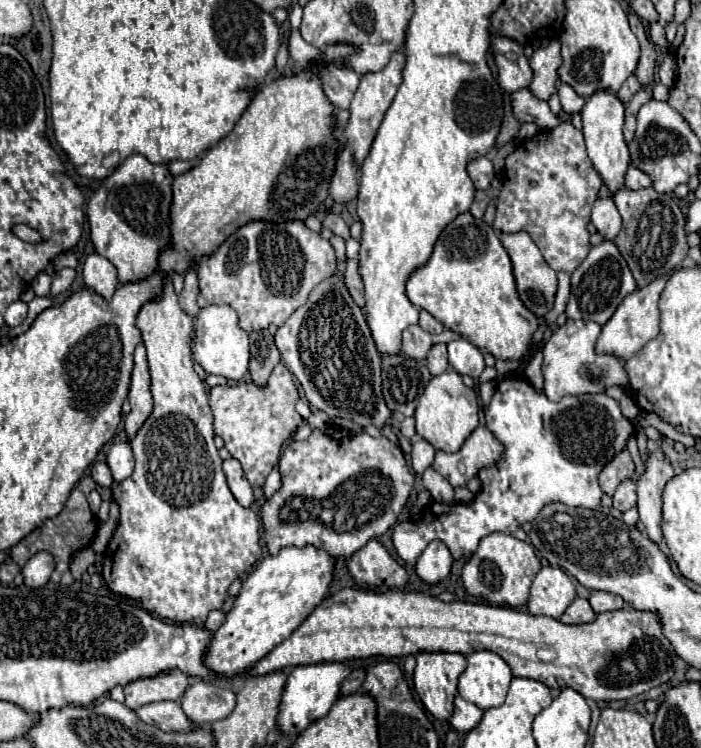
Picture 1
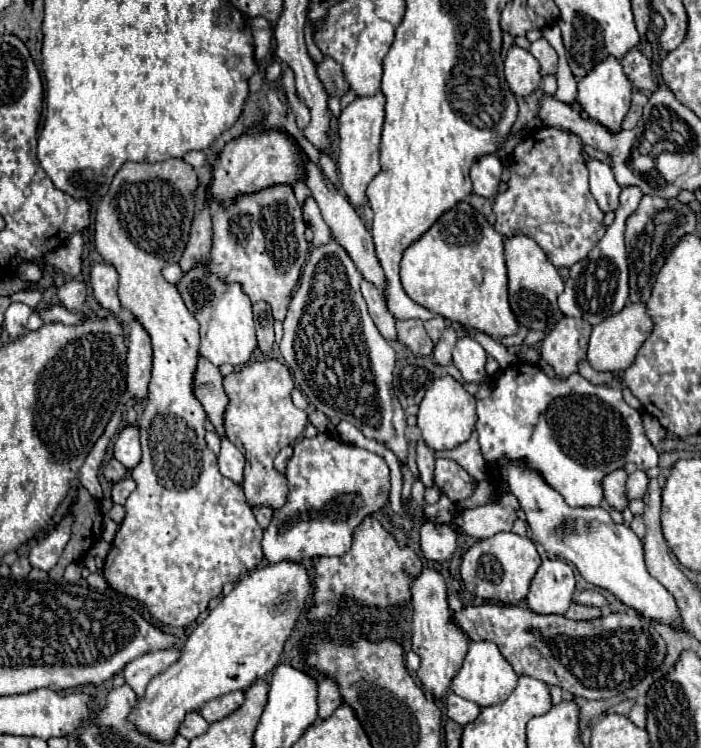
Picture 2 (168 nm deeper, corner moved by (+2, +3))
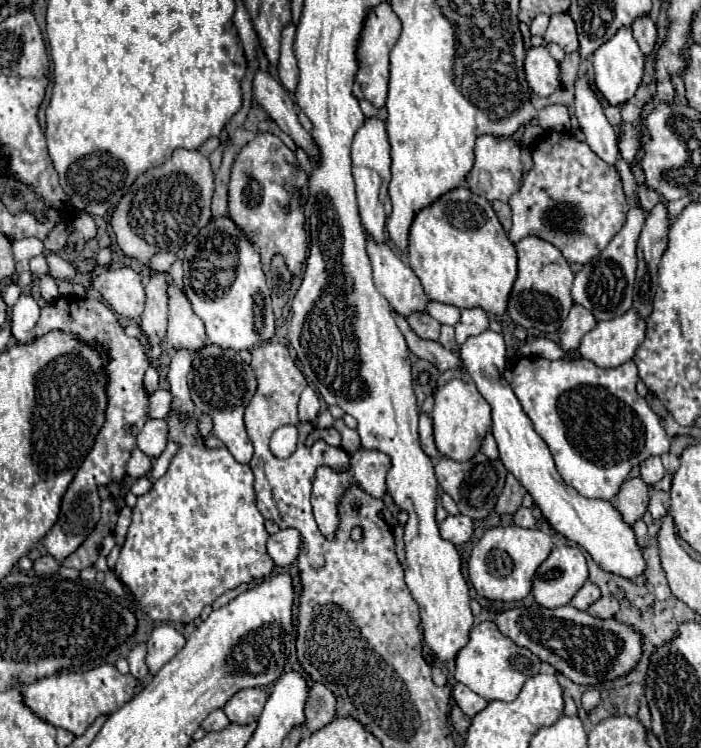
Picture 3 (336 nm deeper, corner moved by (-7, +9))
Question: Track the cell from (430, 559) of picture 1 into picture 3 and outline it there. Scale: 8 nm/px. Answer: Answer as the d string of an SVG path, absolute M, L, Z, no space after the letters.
M463 514L447 516L447 520L439 526L439 530L441 530L441 538L459 546L473 536L473 520Z

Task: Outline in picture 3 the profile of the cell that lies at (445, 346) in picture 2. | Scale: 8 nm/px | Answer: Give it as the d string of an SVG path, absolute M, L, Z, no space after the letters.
M483 308L461 310L461 320L455 324L457 344L461 346L469 336L477 336L489 328L489 314Z

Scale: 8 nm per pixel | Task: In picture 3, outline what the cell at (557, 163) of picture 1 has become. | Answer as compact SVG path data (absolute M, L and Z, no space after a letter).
M549 132L537 144L533 162L521 190L509 200L513 210L509 240L519 242L525 236L537 236L557 246L567 262L589 262L621 230L629 212L617 168L597 158L585 142L559 132Z

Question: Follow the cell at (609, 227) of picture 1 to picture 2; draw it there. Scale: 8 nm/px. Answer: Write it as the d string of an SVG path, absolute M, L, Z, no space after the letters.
M590 160L588 170L590 170L590 192L596 198L596 204L604 214L614 212L618 208L620 186L616 184L612 170L598 160Z

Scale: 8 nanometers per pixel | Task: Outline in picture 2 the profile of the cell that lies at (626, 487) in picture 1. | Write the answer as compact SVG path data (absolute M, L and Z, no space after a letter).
M636 470L628 476L626 482L626 496L628 500L638 500L646 494L646 486L648 486L648 476L642 470Z

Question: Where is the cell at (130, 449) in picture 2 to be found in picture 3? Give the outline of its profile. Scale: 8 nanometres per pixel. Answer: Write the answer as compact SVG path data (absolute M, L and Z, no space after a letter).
M165 418L147 420L143 430L137 434L137 448L151 458L159 458L167 446L167 434L169 434L169 426Z

